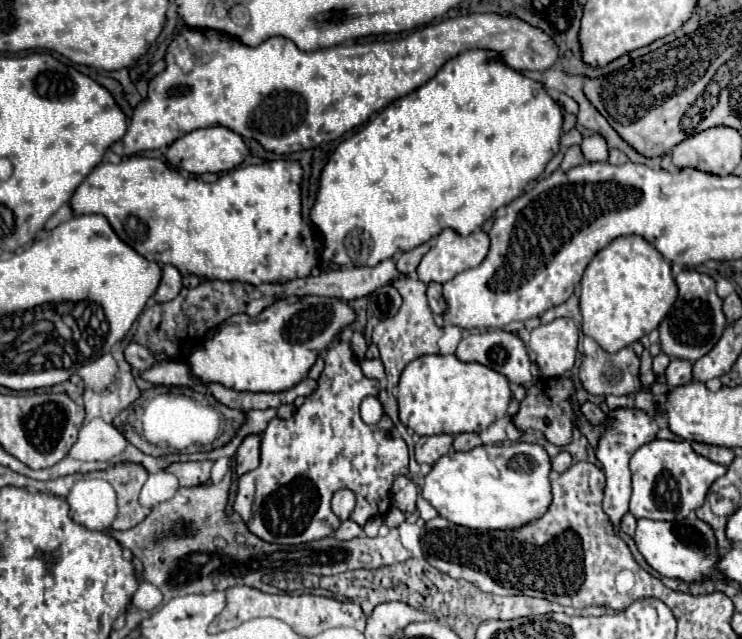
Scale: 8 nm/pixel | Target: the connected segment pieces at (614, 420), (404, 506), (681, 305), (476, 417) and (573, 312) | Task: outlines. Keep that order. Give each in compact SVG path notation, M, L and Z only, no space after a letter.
M616 410L610 412L610 424L606 432L600 438L600 444L596 448L596 458L600 460L604 472L606 472L606 490L604 490L604 502L602 508L608 514L608 520L614 528L614 534L620 532L620 520L628 512L628 502L630 502L630 492L632 492L632 482L630 482L630 470L628 470L628 460L630 456L644 446L646 442L652 442L656 438L658 424L654 418L650 418L642 410Z
M406 476L396 478L392 484L392 504L400 508L402 512L414 512L416 510L416 498L420 488Z
M682 270L676 276L676 284L678 284L678 300L674 302L672 310L666 314L666 318L658 326L660 346L662 346L662 352L668 354L670 358L696 362L698 358L702 358L714 348L714 344L720 340L726 328L722 298L716 294L716 282L704 272Z
M420 356L414 362L410 362L398 382L398 408L400 408L400 420L404 426L414 430L420 436L432 436L432 434L460 434L460 432L484 432L490 428L498 418L502 418L510 404L510 384L504 374L482 366L478 362L460 362L456 356Z
M570 296L564 304L558 304L558 306L550 308L550 310L546 310L546 312L540 316L540 320L542 320L544 324L548 324L548 322L552 322L552 320L556 320L556 318L572 318L576 324L580 324L578 298L576 298L576 296Z

